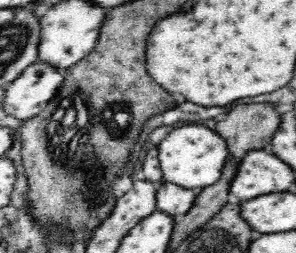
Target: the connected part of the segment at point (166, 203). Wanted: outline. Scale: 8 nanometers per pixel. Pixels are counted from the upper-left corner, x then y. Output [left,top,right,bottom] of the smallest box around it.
[157,182,198,218]

